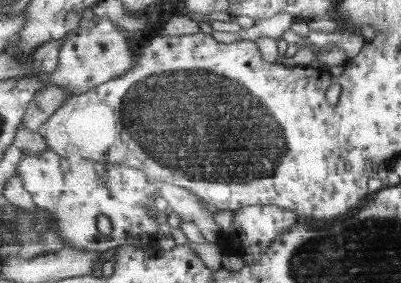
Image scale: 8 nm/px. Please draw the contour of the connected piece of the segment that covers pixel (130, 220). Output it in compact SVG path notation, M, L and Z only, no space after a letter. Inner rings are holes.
M48 147L42 154L25 155L18 165L17 175L22 179L24 189L32 196L32 201L51 214L51 218L56 221L54 225L58 227L58 234L62 235L66 245L70 245L71 248L103 253L113 247L131 244L142 236L158 236L165 230L156 217L153 217L153 211L149 211L149 203L153 201L149 195L151 185L148 175L140 168L129 167L127 164L101 163L92 159L64 159ZM99 215L107 216L111 221L112 232L109 236L103 235L97 229Z

